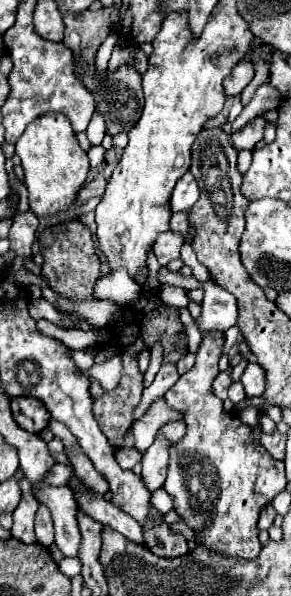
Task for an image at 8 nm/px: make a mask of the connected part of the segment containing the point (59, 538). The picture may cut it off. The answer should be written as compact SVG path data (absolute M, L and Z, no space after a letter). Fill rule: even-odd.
M44 486L36 492L36 500L46 504L54 518L54 544L64 552L64 556L76 556L80 550L80 528L78 528L78 506L70 488Z

